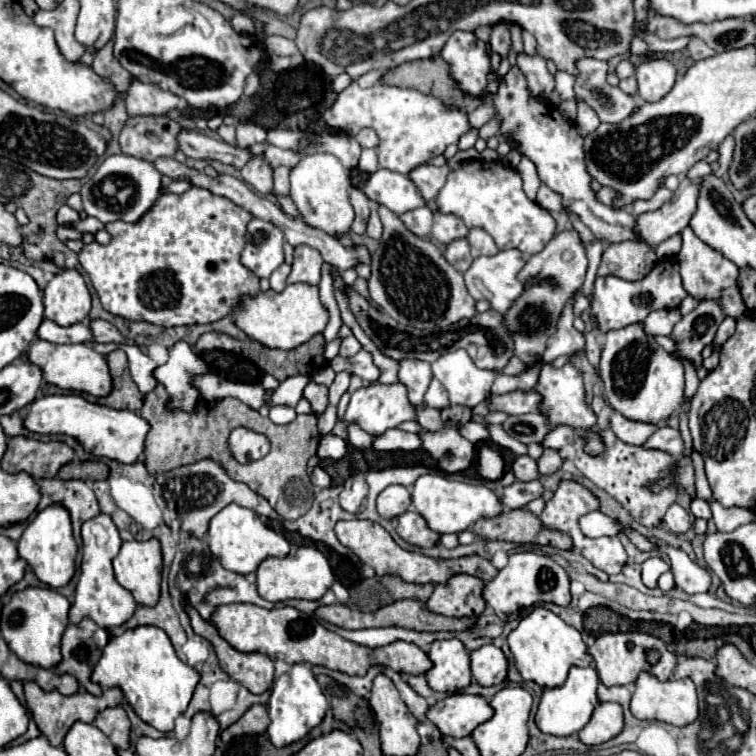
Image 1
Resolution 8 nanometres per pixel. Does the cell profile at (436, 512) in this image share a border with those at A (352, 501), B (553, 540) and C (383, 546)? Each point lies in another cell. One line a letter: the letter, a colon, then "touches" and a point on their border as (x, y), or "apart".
A: apart
B: touches (487, 517)
C: apart

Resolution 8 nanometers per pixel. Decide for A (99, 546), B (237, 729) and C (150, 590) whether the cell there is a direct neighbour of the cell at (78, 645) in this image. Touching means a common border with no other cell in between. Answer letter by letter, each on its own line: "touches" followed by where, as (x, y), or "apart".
A: touches (80, 621)
B: apart
C: apart

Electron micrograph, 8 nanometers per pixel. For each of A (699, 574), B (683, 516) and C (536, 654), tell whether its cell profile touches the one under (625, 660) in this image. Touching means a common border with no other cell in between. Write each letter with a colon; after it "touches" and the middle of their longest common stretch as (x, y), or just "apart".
A: apart
B: apart
C: touches (589, 654)

